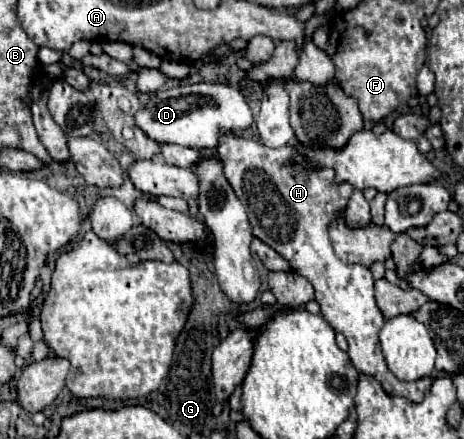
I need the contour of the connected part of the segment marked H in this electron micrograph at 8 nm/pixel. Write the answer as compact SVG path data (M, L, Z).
M220 133L212 157L222 163L224 177L246 207L254 237L278 251L296 273L304 275L314 285L322 317L336 333L342 333L348 339L348 355L354 367L362 375L374 377L386 395L420 403L434 383L434 377L406 383L388 371L378 341L384 317L374 301L372 273L362 265L342 263L328 237L330 221L346 207L354 187L350 183L334 183L334 169L330 167L312 167L308 159L296 151L294 143L272 149L260 141L244 139L234 133Z

